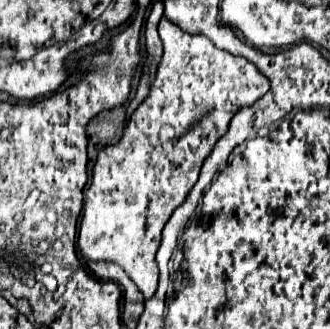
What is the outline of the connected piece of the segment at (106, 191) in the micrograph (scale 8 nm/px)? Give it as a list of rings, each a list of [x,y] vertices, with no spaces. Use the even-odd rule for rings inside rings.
[[[161,18],[159,36],[163,40],[163,60],[157,70],[157,78],[151,86],[149,98],[133,112],[133,118],[125,124],[123,136],[117,144],[105,146],[99,152],[93,168],[91,186],[85,192],[85,206],[79,224],[79,250],[85,260],[109,260],[119,264],[129,278],[139,286],[145,298],[157,290],[157,262],[155,254],[161,242],[161,230],[173,210],[183,204],[189,190],[197,182],[203,162],[212,152],[216,142],[227,132],[231,118],[241,106],[257,102],[269,90],[269,80],[257,72],[257,68],[241,56],[233,56],[219,50],[205,36],[191,36],[177,28],[177,24]],[[163,130],[174,130],[175,138],[161,142]]]

